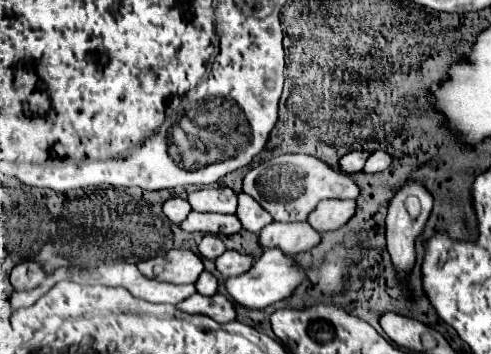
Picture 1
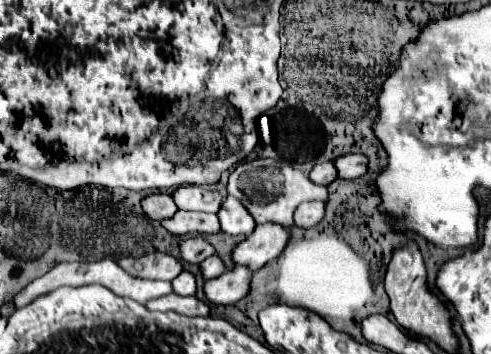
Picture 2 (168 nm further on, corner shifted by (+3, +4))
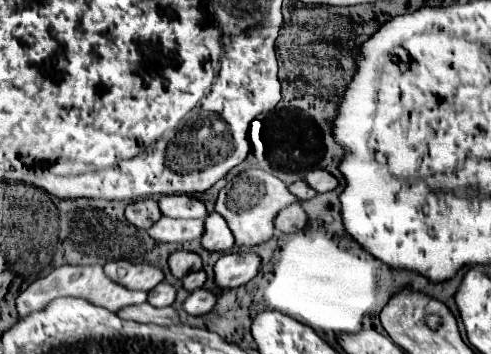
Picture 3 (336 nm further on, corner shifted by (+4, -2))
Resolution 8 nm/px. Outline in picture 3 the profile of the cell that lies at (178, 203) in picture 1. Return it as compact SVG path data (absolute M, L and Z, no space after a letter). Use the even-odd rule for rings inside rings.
M139 200L139 202L133 202L125 208L125 218L137 226L137 228L151 228L159 218L159 206L157 206L157 200Z

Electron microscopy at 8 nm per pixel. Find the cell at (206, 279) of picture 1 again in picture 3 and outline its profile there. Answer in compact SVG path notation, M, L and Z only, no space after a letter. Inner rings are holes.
M159 282L159 286L155 286L147 298L147 302L151 302L151 306L155 306L155 308L171 306L173 300L175 300L175 288L165 282Z

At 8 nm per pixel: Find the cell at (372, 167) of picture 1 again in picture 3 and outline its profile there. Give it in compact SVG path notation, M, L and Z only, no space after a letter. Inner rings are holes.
M311 170L311 172L307 172L305 182L307 182L307 186L311 186L311 188L313 188L315 192L319 192L319 194L337 188L335 176L329 174L327 170Z

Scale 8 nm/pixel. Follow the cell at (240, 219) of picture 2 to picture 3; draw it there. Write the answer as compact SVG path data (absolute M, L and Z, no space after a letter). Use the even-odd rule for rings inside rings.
M209 214L205 218L205 232L201 236L201 246L207 252L225 252L233 248L231 230L227 230L227 222L223 222L219 214Z

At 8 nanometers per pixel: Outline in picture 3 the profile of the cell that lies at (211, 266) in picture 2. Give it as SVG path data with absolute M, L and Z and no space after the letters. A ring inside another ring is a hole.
M203 270L191 272L191 274L187 274L187 276L183 278L183 288L185 288L187 292L193 292L193 290L201 288L203 282L205 282L205 272L203 272Z

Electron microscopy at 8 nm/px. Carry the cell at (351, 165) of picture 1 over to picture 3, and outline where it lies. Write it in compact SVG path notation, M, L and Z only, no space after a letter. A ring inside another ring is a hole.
M299 180L299 182L293 182L291 186L289 186L289 192L299 200L299 202L303 202L303 200L309 200L311 196L315 196L315 192L303 182L303 180Z

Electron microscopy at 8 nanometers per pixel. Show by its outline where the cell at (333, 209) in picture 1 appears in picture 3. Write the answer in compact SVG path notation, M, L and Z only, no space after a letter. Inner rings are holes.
M291 204L291 206L285 206L273 220L275 228L279 232L299 232L305 228L307 224L307 214L303 214L303 208L301 204Z

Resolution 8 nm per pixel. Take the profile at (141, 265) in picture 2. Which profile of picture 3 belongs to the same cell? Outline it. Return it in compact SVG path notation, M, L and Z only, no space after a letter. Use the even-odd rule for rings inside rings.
M111 260L105 264L103 270L107 278L129 290L149 292L163 280L163 272L159 268L149 264L131 264L127 260Z

